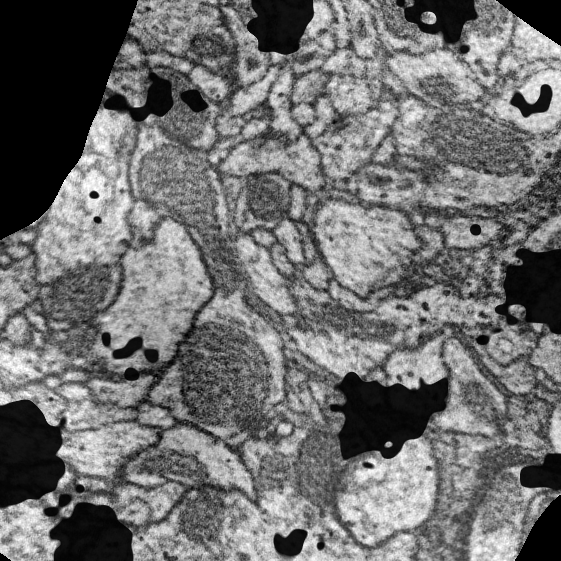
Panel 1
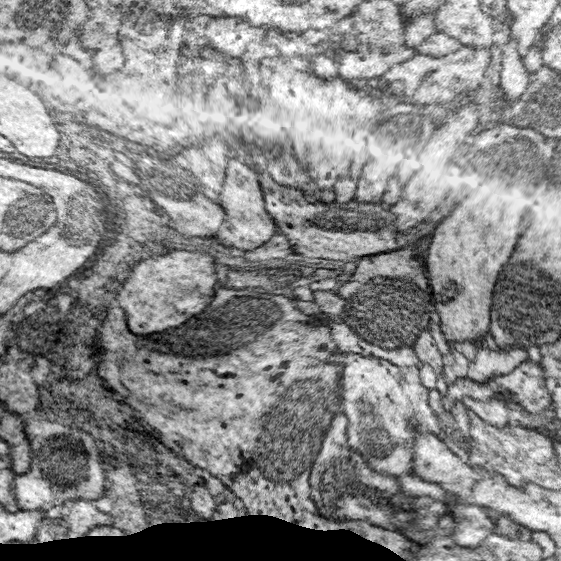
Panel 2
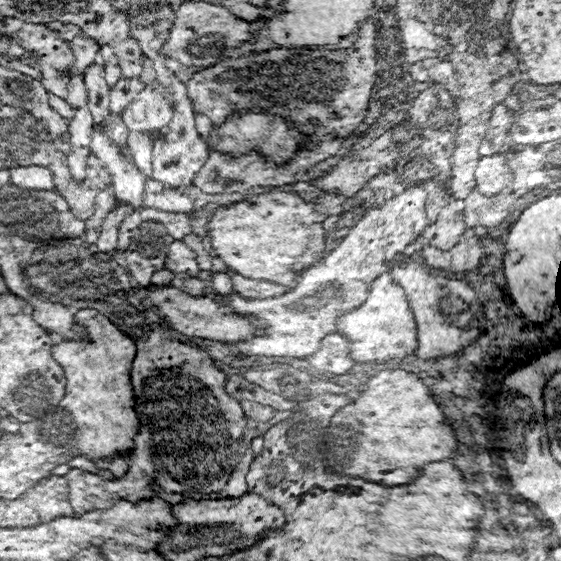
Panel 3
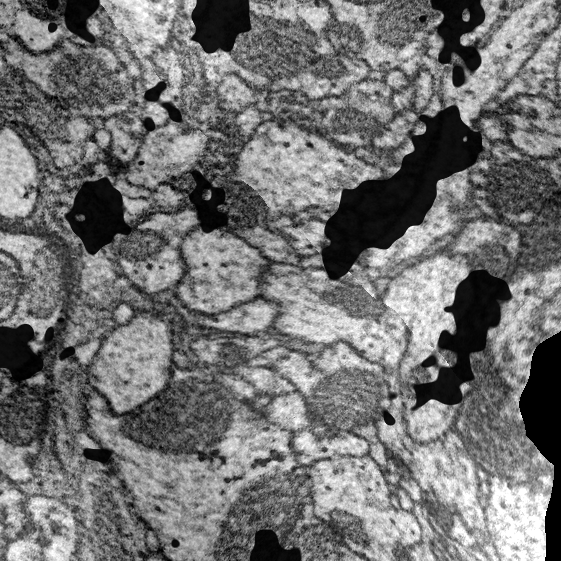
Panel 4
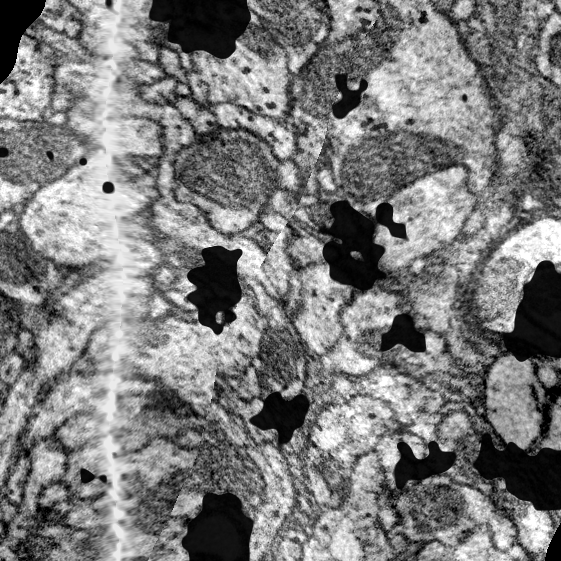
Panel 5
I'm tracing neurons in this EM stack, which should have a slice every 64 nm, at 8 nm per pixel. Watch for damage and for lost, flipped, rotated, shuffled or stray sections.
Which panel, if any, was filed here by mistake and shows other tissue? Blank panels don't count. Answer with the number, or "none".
none

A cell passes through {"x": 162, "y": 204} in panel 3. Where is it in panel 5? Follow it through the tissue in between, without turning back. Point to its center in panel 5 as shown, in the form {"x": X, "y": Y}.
{"x": 69, "y": 393}

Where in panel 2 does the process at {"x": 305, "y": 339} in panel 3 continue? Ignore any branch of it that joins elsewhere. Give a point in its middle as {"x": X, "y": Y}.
{"x": 341, "y": 234}

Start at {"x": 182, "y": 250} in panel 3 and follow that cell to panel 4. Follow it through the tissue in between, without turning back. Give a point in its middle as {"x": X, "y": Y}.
{"x": 317, "y": 239}

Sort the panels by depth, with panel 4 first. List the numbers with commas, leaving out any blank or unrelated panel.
4, 5, 2, 1, 3

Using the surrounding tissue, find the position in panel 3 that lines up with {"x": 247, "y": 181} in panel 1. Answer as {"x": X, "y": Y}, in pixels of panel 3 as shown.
{"x": 127, "y": 237}

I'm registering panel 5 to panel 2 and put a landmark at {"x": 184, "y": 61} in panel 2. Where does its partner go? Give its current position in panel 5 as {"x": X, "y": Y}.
{"x": 309, "y": 423}

